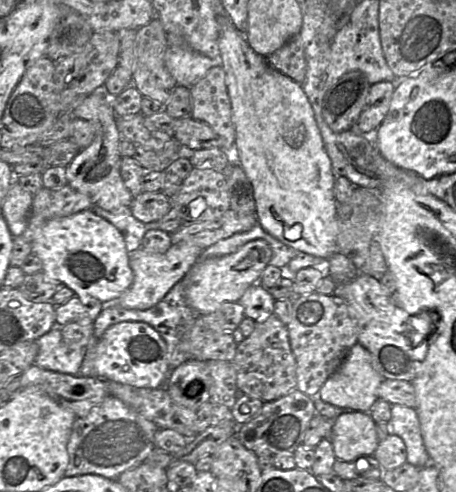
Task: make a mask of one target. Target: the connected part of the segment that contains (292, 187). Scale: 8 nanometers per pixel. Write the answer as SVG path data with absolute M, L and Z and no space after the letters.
M225 9L218 16L220 23L219 49L221 56L221 66L225 71L226 86L232 108L232 120L235 126L235 143L240 165L250 180L256 204L257 223L269 234L280 240L285 245L291 247L296 252L303 252L309 255L327 259L337 251L337 217L336 211L338 203L334 195L334 182L336 176L333 172L330 157L325 149L324 142L317 125L313 108L304 92L301 84L295 82L288 76L277 71L266 60L266 57L257 54L247 42L243 33L241 33L233 24Z

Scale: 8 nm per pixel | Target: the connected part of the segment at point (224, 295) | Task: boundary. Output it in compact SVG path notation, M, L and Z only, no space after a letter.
M262 239L249 241L235 253L198 260L185 279L187 304L200 314L210 314L223 304L238 302L252 284L260 284L260 276L272 257L270 245Z

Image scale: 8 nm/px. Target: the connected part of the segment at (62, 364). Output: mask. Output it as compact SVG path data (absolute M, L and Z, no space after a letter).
M61 326L36 339L38 353L35 364L45 370L77 375L85 357L87 347L70 348L63 340Z

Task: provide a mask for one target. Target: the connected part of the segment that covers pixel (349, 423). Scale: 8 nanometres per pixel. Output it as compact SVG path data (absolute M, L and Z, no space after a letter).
M347 411L332 424L331 442L336 459L351 462L361 456L373 456L379 439L376 423L366 412Z

